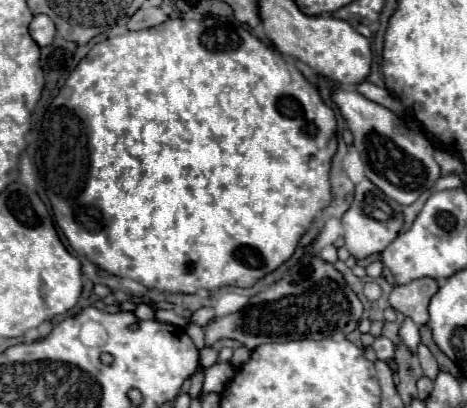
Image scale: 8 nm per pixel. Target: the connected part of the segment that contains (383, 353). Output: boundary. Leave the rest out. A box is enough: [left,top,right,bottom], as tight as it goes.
[373,336,395,360]

